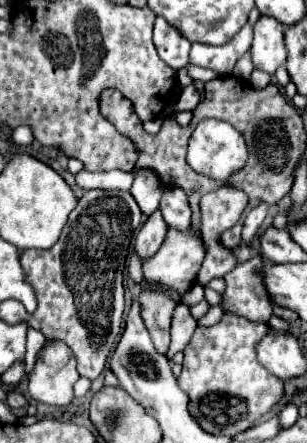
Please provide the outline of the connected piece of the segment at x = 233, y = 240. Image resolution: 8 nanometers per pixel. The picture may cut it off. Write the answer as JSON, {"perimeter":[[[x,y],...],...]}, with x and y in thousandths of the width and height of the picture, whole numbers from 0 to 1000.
{"perimeter":[[[795,479],[772,506],[765,506],[759,515],[739,519],[739,524],[733,524],[733,533],[720,533],[720,537],[713,537],[713,542],[720,542],[720,551],[726,551],[733,560],[765,560],[772,551],[785,551],[785,526],[798,492],[801,483]]]}

